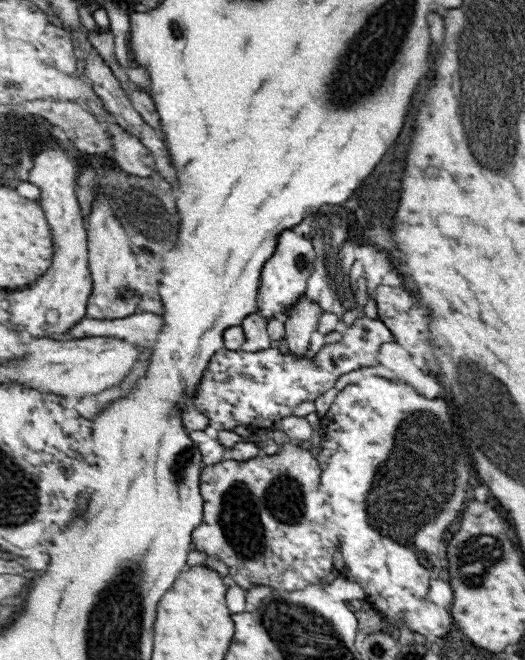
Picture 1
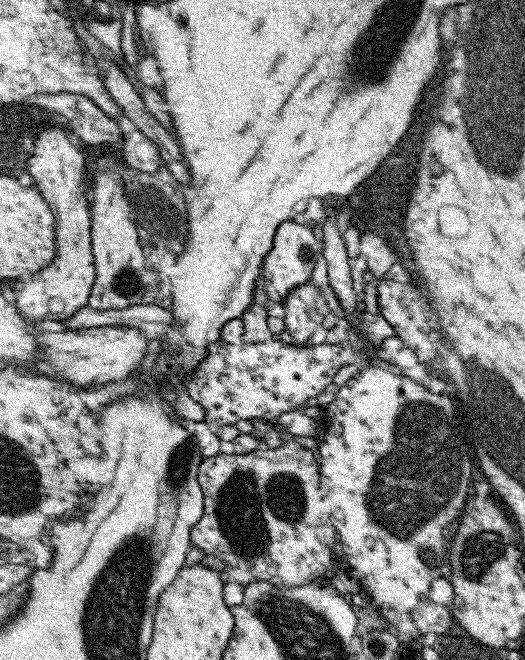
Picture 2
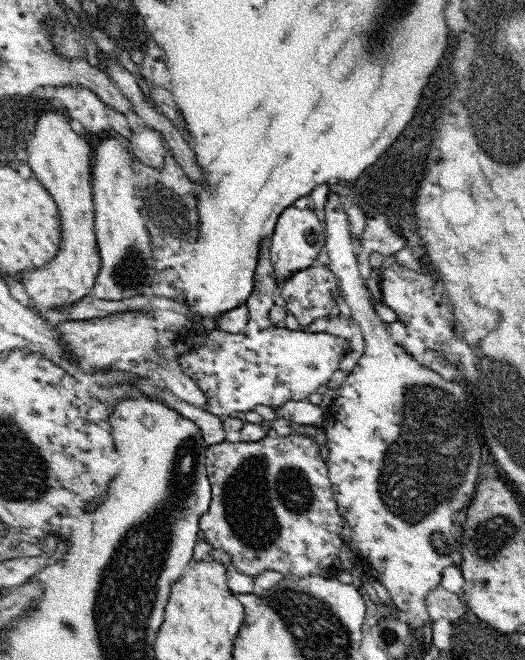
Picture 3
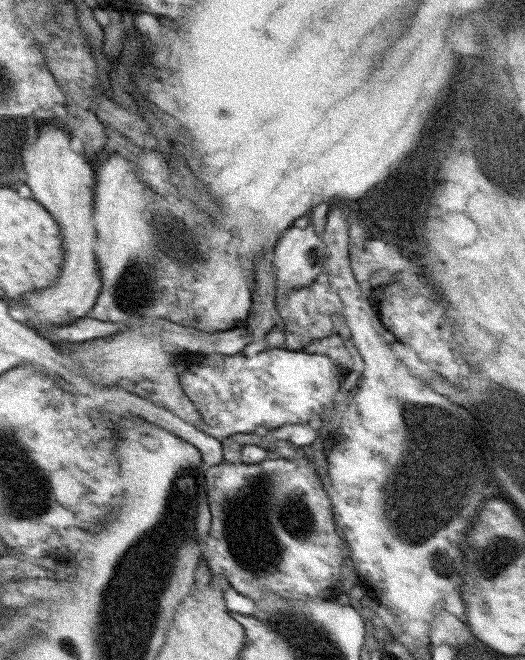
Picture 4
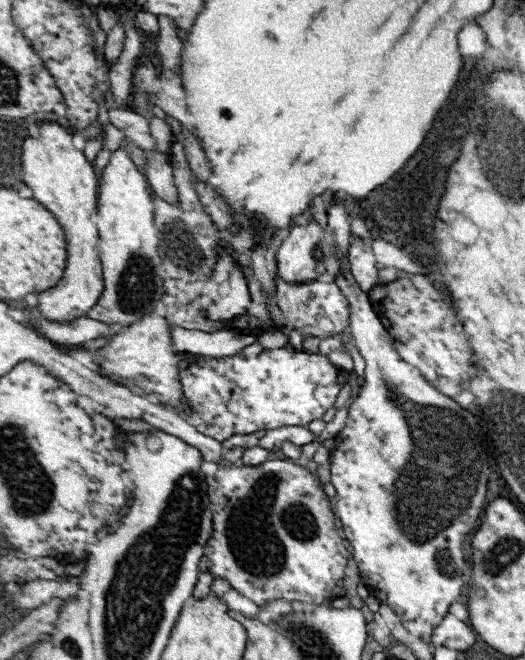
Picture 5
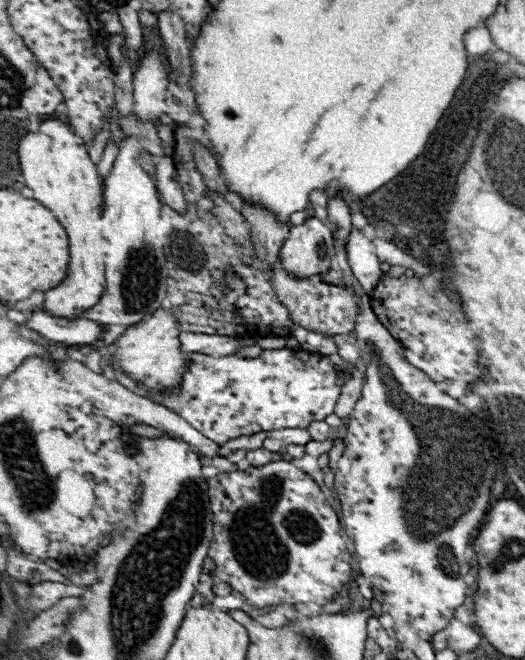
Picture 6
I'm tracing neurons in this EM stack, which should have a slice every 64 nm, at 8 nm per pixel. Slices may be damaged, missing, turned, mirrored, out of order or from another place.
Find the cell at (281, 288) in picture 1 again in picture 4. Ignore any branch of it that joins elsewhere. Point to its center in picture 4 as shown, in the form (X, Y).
(298, 258)

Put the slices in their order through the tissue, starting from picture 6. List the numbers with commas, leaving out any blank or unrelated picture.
6, 5, 4, 3, 2, 1

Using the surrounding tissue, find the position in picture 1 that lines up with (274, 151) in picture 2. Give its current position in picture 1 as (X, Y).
(273, 159)

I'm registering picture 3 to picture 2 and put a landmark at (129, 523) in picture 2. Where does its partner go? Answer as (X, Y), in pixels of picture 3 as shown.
(134, 512)

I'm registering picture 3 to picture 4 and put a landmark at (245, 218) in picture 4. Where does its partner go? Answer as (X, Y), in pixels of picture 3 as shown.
(246, 197)

